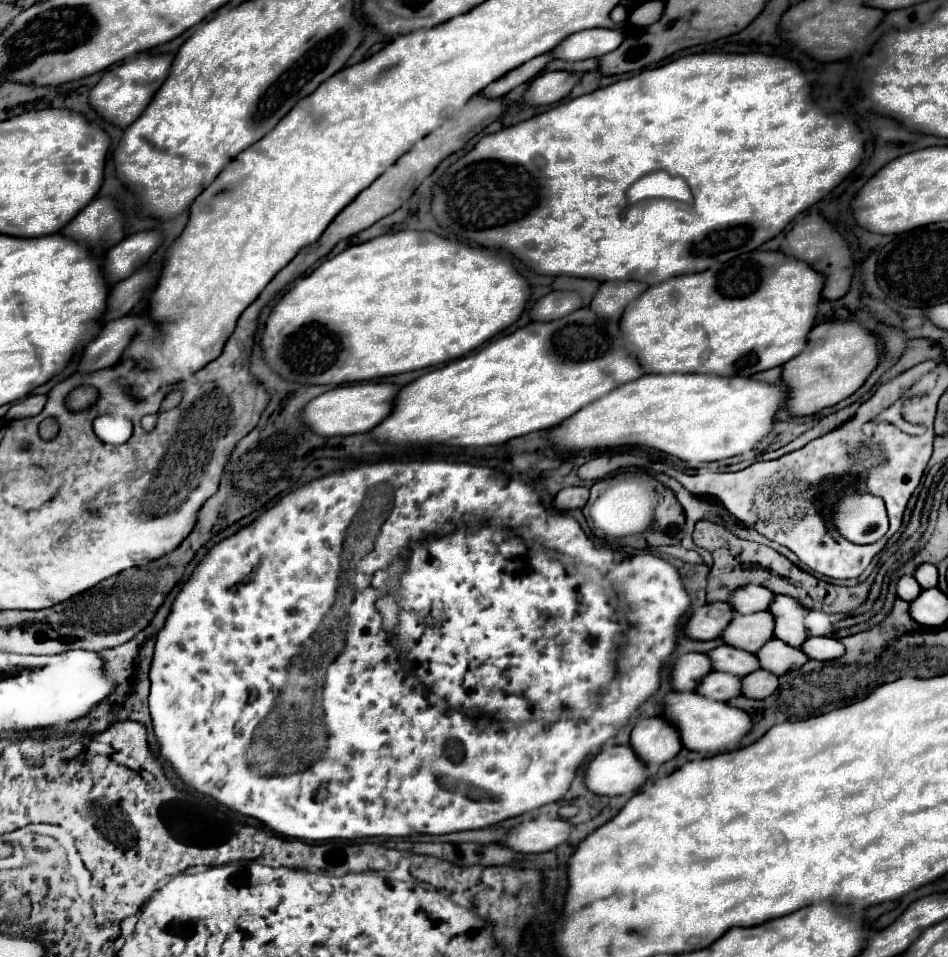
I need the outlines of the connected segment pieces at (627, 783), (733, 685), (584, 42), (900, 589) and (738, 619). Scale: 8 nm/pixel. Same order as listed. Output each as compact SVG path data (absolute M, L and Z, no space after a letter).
M605 744L589 762L585 784L599 796L619 796L639 790L647 782L647 766L631 746Z
M713 670L711 674L707 674L707 678L703 678L697 692L711 700L729 702L741 696L741 678L735 678L735 674L723 674Z
M589 28L581 30L577 34L571 34L561 44L557 44L551 50L551 56L555 60L585 60L585 58L599 58L611 50L615 50L623 42L625 34L623 30L611 30L611 28Z
M903 576L899 582L897 582L897 596L903 598L905 602L913 602L919 594L921 594L921 586L919 582L913 578L913 576Z
M757 612L751 616L735 614L731 624L723 630L721 638L725 640L725 644L757 654L759 648L773 638L773 630L775 630L773 626L775 620L769 612Z

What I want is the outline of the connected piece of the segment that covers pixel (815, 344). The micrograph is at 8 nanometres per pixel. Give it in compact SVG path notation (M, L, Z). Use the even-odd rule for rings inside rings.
M857 320L823 322L809 334L807 348L783 364L783 380L789 386L789 410L795 416L811 416L827 406L835 406L857 392L879 366L881 338Z

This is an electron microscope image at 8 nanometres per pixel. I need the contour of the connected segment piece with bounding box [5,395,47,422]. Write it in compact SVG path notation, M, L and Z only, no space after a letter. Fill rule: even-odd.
M32 395L17 404L13 404L9 408L9 412L5 414L5 422L9 420L17 420L17 418L29 418L29 416L37 416L39 410L43 410L47 401L46 395Z

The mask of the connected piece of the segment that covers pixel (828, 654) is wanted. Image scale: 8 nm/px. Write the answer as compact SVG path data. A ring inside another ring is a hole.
M807 638L801 646L803 652L813 660L833 660L845 654L845 646L837 638Z

